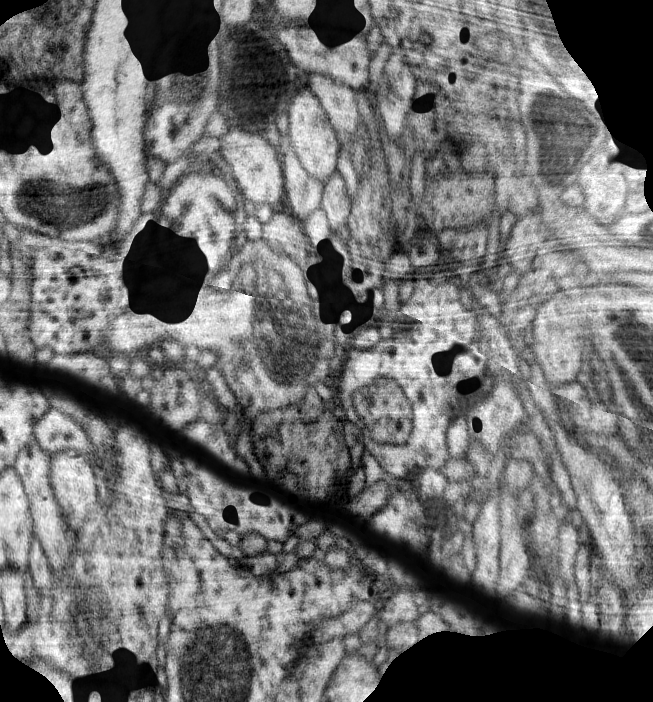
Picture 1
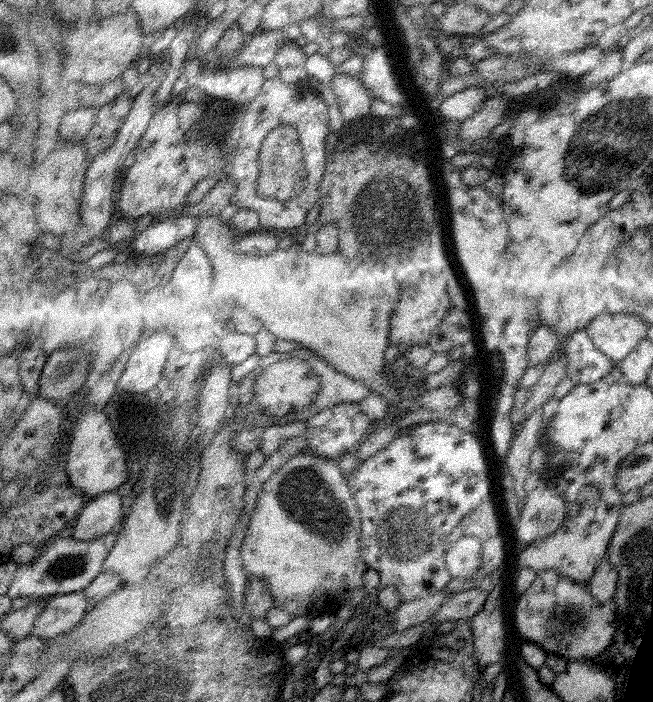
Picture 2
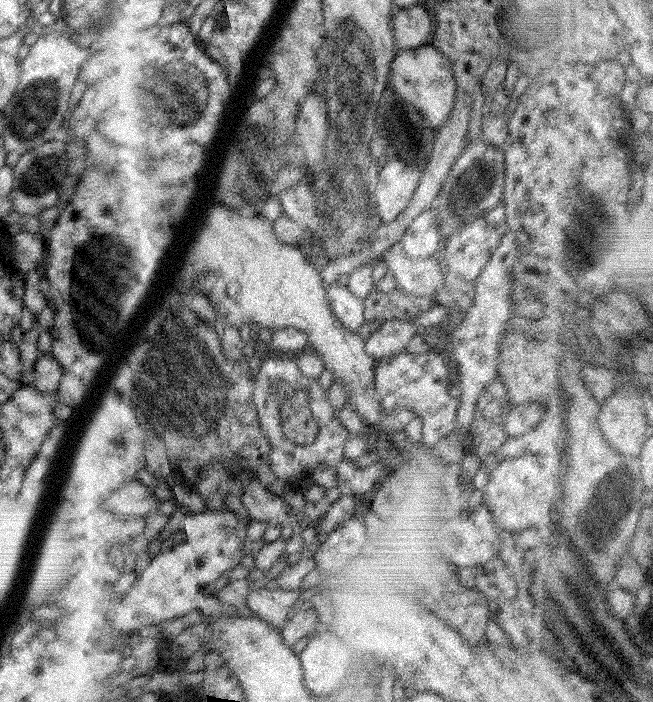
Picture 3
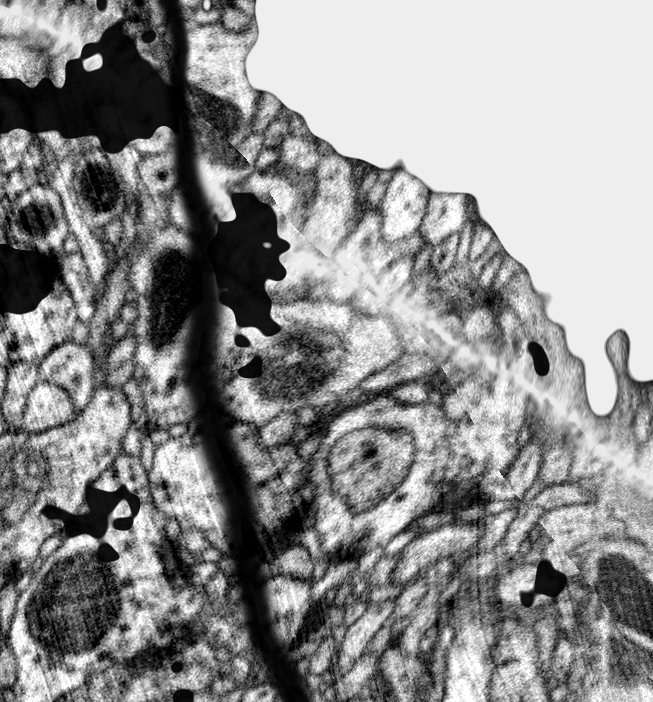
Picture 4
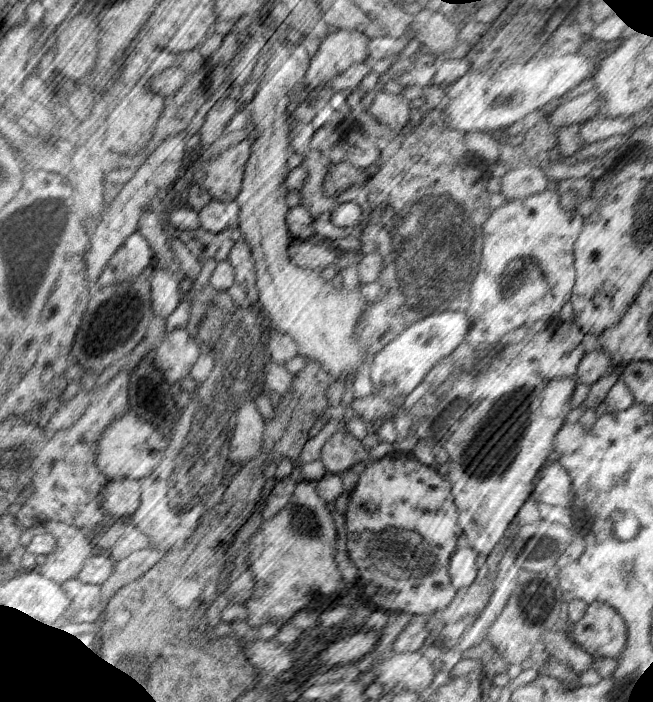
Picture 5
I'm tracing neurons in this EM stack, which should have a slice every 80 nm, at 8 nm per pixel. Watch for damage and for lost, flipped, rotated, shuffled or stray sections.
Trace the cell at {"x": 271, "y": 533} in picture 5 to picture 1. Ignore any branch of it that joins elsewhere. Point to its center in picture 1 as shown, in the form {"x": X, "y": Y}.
{"x": 52, "y": 183}

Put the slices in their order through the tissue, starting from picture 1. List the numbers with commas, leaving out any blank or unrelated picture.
1, 4, 2, 3, 5

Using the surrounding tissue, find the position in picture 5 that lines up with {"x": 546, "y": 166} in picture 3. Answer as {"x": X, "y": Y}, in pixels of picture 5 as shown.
{"x": 46, "y": 312}

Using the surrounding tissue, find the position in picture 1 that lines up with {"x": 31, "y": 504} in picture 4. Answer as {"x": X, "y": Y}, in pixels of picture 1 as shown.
{"x": 122, "y": 616}

